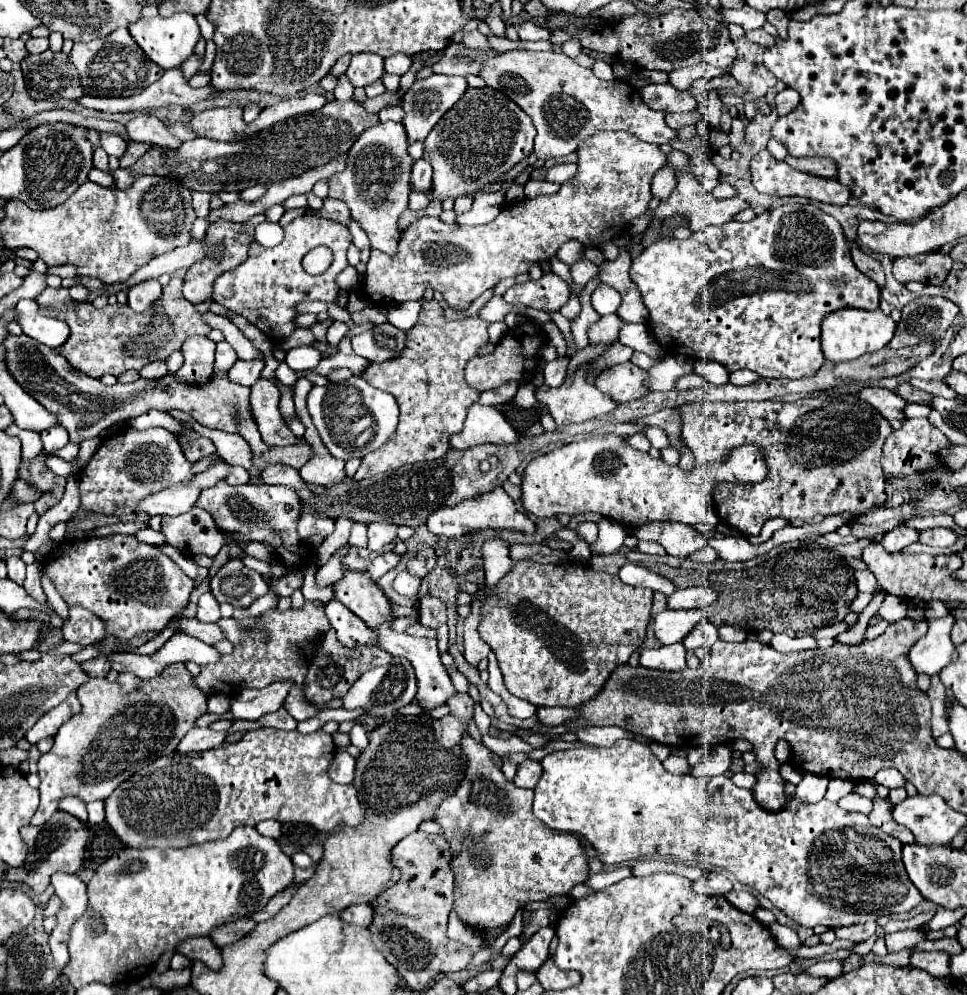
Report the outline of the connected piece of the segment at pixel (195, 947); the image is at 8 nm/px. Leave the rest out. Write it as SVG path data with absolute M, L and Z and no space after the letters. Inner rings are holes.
M190 938L178 946L178 952L192 960L206 962L208 968L218 970L222 968L222 954L220 948L210 938Z

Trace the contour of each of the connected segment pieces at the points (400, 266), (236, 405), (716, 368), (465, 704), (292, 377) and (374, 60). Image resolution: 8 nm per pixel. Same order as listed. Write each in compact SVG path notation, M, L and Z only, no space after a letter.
M598 132L588 138L578 150L578 174L562 184L562 188L552 196L526 198L516 204L502 208L498 218L486 226L458 226L444 224L440 218L420 218L406 232L402 232L396 258L390 258L372 248L370 260L366 264L366 284L364 294L374 304L398 304L406 300L422 300L426 288L442 294L450 308L468 308L482 292L492 290L500 280L514 278L530 270L532 264L540 264L556 256L564 242L578 240L584 248L600 248L614 236L620 236L626 226L642 216L652 200L650 184L656 174L666 164L666 154L654 144L642 142L630 132Z
M8 336L6 342L6 362L8 370L16 378L16 382L48 410L58 416L58 422L68 430L70 442L80 444L86 438L98 436L102 430L110 428L118 420L128 420L144 414L146 410L184 410L196 418L206 428L212 430L224 430L224 432L236 432L240 434L252 448L254 456L262 456L270 450L260 438L260 432L248 412L250 408L250 388L238 386L228 380L226 374L216 376L206 386L192 386L182 384L174 380L174 374L168 374L160 380L142 380L130 384L114 384L104 386L100 380L82 376L76 372L62 356L58 356L54 350L46 348L44 344L38 344L36 340L30 340L28 336Z
M696 360L694 372L698 372L710 384L728 384L728 370L714 360Z
M456 694L454 698L450 698L448 708L450 708L450 714L464 720L466 726L474 716L474 702L472 702L472 698L468 694Z
M282 362L282 364L278 366L278 370L276 370L276 378L278 378L284 386L294 388L294 384L296 384L296 380L298 380L298 374L296 374L286 362Z
M372 52L354 54L346 70L346 76L352 82L352 86L362 86L362 88L378 80L382 74L384 74L384 58Z

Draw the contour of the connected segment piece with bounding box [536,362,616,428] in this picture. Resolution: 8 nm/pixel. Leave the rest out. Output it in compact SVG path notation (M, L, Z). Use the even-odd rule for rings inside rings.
M590 362L588 368L580 366L574 372L570 386L560 388L536 386L536 400L542 406L546 406L548 414L554 418L558 428L604 416L616 408L616 402L612 398L608 398L594 384L588 384L584 380L590 368L592 368Z

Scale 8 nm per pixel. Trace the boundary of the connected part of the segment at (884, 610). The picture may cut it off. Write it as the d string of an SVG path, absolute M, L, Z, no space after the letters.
M886 594L880 609L876 615L881 616L889 623L897 622L907 617L907 603L898 596Z

